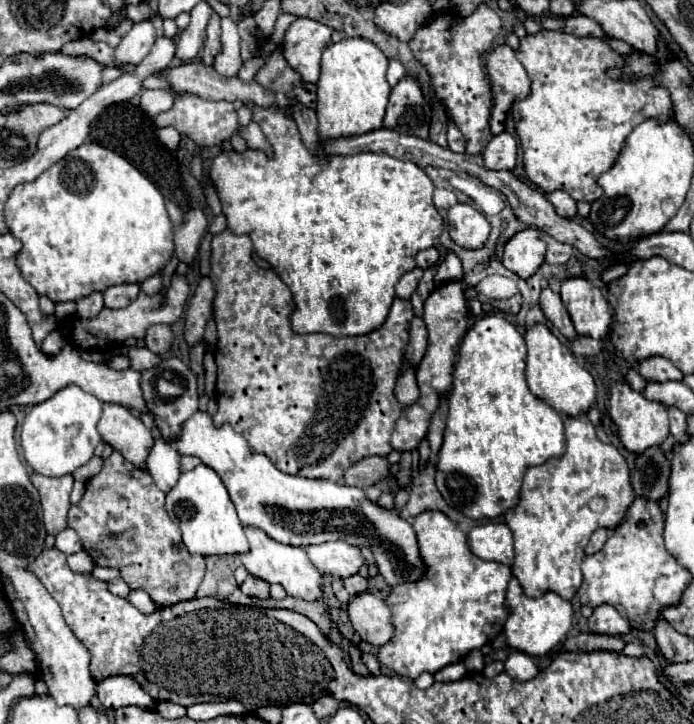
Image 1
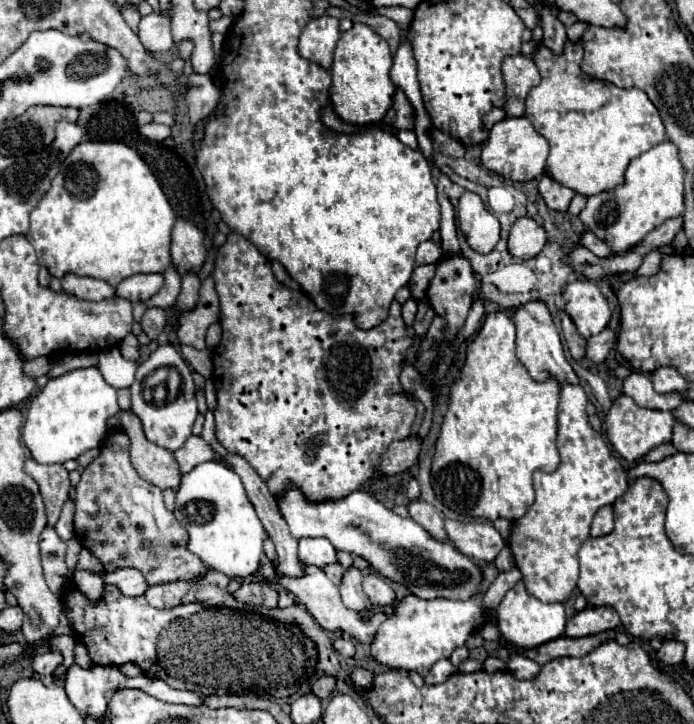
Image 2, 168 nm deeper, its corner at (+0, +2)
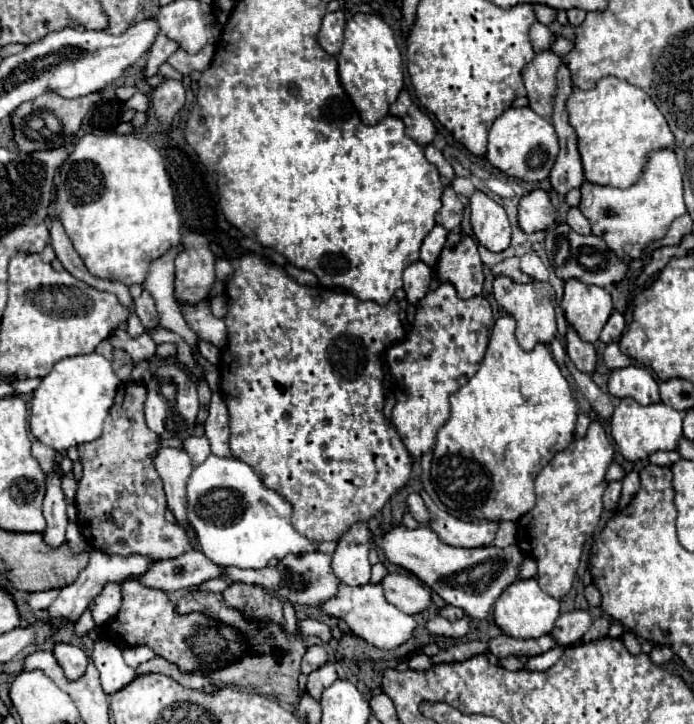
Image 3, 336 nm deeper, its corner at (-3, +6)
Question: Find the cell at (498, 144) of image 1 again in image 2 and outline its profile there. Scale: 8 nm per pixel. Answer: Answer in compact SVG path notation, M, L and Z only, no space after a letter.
M524 117L520 119L502 119L500 123L496 123L490 133L488 133L488 141L482 147L482 165L494 173L498 173L500 177L508 177L512 181L530 181L538 175L544 173L544 165L546 165L546 157L548 157L548 141L538 135L532 127L532 123Z

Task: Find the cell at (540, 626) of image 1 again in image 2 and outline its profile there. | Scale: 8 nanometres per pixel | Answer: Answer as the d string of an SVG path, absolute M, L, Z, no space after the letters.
M518 581L500 601L496 609L498 617L498 627L504 635L506 641L520 649L534 649L540 647L556 637L564 635L564 625L566 625L566 615L564 615L564 605L562 603L542 603L536 597L528 595L526 587L522 581Z

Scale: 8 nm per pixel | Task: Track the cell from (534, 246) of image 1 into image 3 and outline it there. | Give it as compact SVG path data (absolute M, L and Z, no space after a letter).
M533 189L525 193L519 201L519 225L523 231L545 231L555 223L555 207L551 203L549 191Z

